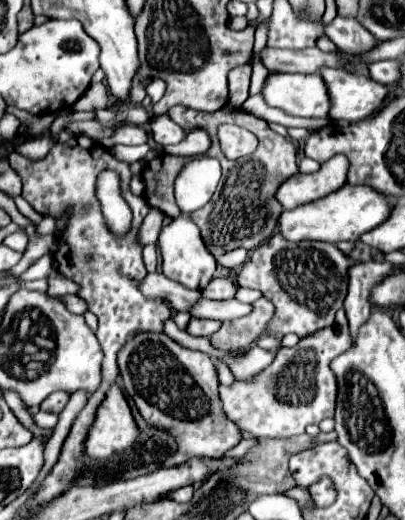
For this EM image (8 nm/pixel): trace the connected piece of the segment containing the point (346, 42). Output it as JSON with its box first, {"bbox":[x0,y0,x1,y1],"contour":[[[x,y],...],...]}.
{"bbox":[324,16,378,56],"contour":[[[336,16],[336,20],[332,24],[328,24],[324,32],[336,44],[336,48],[340,52],[346,52],[352,56],[366,54],[372,48],[376,48],[376,44],[378,44],[374,40],[374,36],[370,36],[370,32],[366,32],[366,28],[362,28],[358,24],[358,20],[354,20],[354,18]]]}

